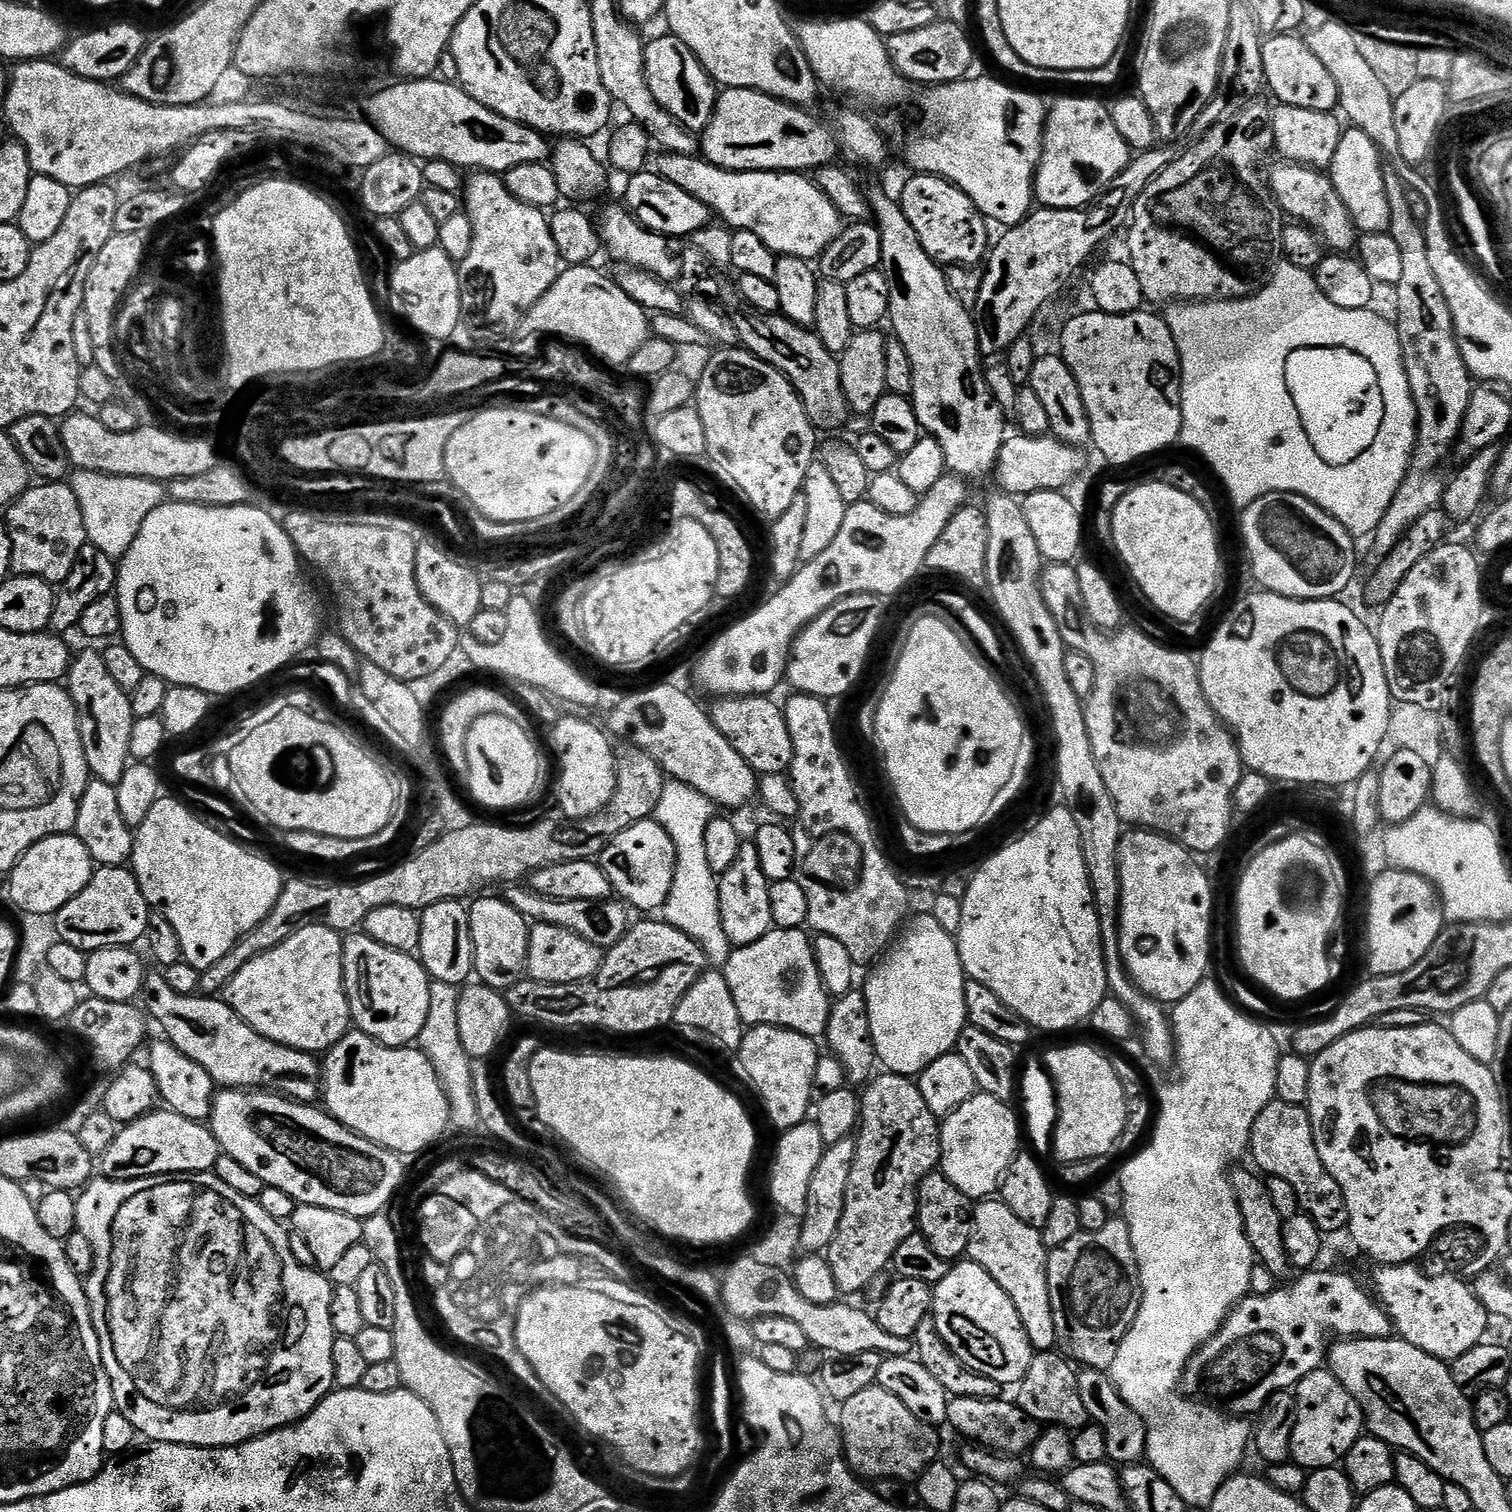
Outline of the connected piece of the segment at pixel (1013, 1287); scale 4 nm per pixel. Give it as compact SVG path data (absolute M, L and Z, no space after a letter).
M989 1198L979 1201L972 1209L972 1233L970 1234L970 1246L966 1253L967 1259L973 1260L1002 1290L1010 1302L1014 1302L1014 1310L1018 1310L1018 1318L1022 1318L1022 1330L1026 1330L1026 1338L1030 1338L1030 1346L1036 1352L1050 1352L1057 1347L1056 1339L1058 1330L1054 1330L1054 1310L1050 1306L1050 1282L1048 1281L1048 1254L1049 1249L1044 1245L1044 1239L1040 1236L1040 1229L1034 1226L1026 1226L1010 1206L1006 1206L999 1198Z

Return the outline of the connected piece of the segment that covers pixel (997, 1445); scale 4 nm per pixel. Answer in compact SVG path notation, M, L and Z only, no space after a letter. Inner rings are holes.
M951 1397L948 1401L947 1427L953 1428L958 1435L965 1436L973 1445L1017 1458L1031 1453L1034 1442L1042 1431L1041 1425L1034 1418L1030 1418L1030 1414L1026 1414L1026 1410L1022 1410L1019 1403L1012 1401L1011 1404L1008 1398L987 1400Z

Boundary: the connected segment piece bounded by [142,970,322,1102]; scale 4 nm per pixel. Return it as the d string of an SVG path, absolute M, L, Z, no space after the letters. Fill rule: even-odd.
M155 971L144 974L143 1011L160 1023L161 1033L171 1044L210 1074L213 1085L224 1090L267 1090L301 1102L315 1101L315 1096L321 1095L322 1064L313 1053L282 1046L258 1034L223 998L180 996L166 986L163 971Z

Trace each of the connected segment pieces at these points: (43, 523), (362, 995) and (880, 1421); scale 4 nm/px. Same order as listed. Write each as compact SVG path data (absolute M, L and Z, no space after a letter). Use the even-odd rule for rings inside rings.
M40 482L29 487L7 509L6 523L12 547L11 571L17 576L42 578L48 584L63 584L66 574L74 567L78 550L86 543L88 535L82 518L82 506L74 498L74 490L64 482Z
M363 934L345 935L343 941L344 989L352 1011L352 1024L379 1044L391 1048L415 1045L430 1010L433 981L424 965L415 955L390 950Z
M871 1384L866 1390L843 1401L838 1419L840 1439L844 1442L844 1459L857 1476L868 1482L878 1480L915 1481L931 1464L937 1463L940 1436L935 1427L918 1422L909 1408L890 1390Z

